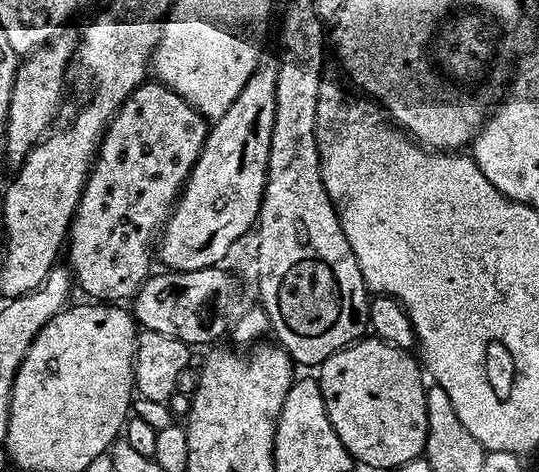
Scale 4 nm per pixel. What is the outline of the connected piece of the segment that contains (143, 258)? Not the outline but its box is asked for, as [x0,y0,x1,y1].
[68,79,208,303]

